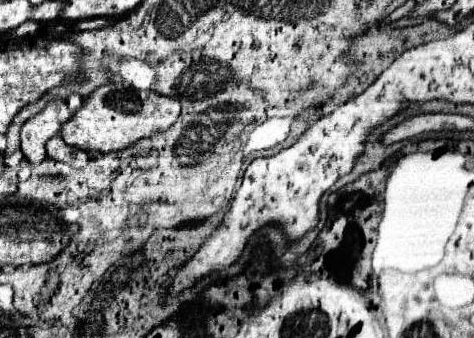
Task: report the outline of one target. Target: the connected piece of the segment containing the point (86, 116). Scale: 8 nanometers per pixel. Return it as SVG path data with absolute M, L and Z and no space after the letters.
M117 82L99 86L93 90L81 104L81 108L61 126L61 138L87 152L117 152L131 144L135 144L141 138L151 136L153 132L167 130L179 116L181 104L177 98L163 96L153 90L135 90L125 88Z

